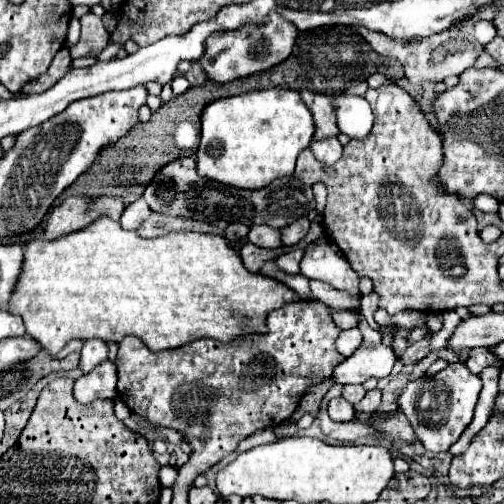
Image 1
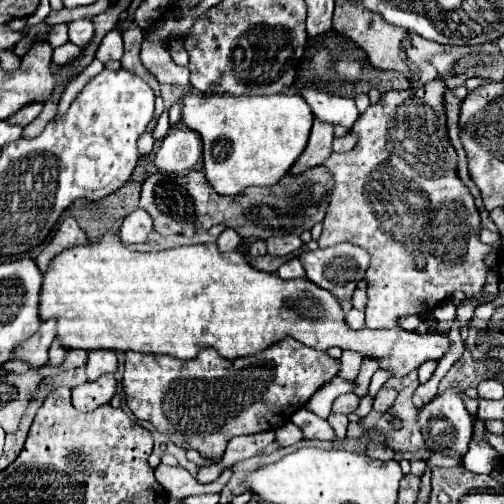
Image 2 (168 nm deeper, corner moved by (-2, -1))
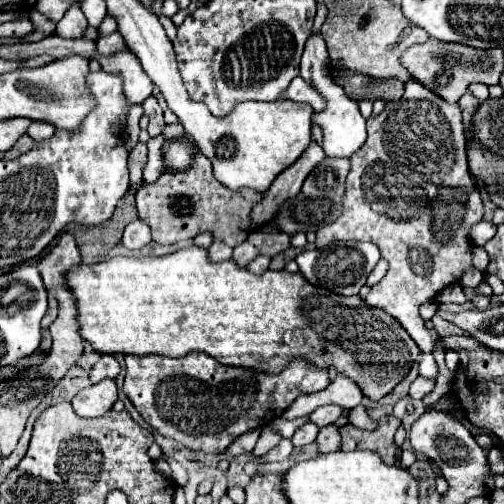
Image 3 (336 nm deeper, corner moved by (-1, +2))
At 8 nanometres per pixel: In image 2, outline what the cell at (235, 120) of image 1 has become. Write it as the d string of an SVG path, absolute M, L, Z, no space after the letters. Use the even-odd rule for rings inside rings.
M297 93L277 95L191 95L183 97L183 121L197 131L203 141L205 177L221 195L237 195L251 185L273 185L289 173L295 159L303 153L311 133L313 113Z

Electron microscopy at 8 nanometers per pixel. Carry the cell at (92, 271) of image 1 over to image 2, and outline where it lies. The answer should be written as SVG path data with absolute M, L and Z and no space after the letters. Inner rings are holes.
M107 231L95 243L75 245L61 251L43 273L43 285L39 293L39 317L41 321L55 319L55 339L65 349L111 349L111 351L139 351L139 353L169 353L173 357L191 359L199 349L215 347L225 359L253 355L263 351L287 335L297 337L301 343L325 351L327 347L353 349L363 357L377 357L383 369L391 369L393 375L407 375L425 361L439 361L451 347L445 333L417 335L401 327L393 329L349 329L343 319L337 299L311 283L309 279L281 279L277 273L263 273L253 269L239 251L221 253L215 243L181 245L157 253L129 251L117 233Z

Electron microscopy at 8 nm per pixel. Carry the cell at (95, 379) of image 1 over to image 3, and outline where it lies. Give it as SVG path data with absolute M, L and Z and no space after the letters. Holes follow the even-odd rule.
M102 380L100 384L94 384L78 392L76 398L72 400L72 408L82 418L100 418L114 406L116 400L118 400L116 382Z

